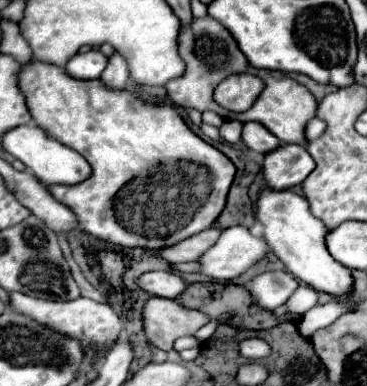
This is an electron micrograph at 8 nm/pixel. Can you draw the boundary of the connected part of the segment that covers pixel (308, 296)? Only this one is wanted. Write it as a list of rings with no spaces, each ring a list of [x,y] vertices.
[[[299,285],[297,291],[287,299],[287,313],[293,313],[293,315],[303,315],[305,311],[309,311],[311,307],[317,305],[317,291],[309,285]]]

